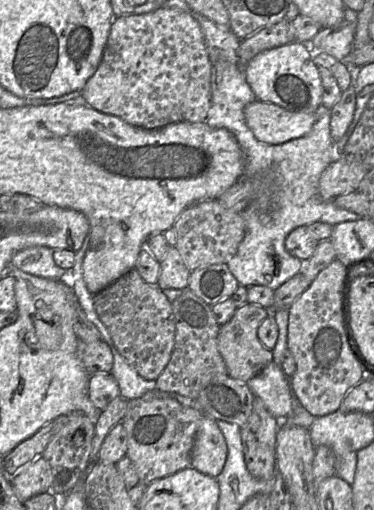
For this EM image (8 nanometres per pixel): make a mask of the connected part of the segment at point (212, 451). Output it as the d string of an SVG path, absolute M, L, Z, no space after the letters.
M205 416L197 430L191 451L191 465L199 472L218 477L227 459L227 444L216 420Z

